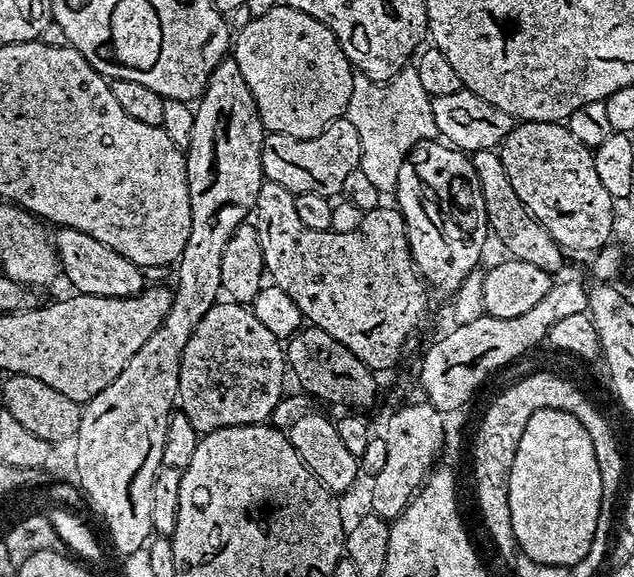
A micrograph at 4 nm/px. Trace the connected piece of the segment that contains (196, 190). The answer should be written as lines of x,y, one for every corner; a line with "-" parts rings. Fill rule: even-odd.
232,58
221,60
216,66
216,70
212,70
212,74
206,83
206,89
202,92
194,108
192,142
184,150
186,173
188,174
188,198
192,206
192,226
188,230
188,242
184,242
182,257
176,262
176,269
178,268
178,288
175,287
173,289
172,306
168,310
164,322
156,330
156,334
152,334
152,338
148,338
148,342
144,342
144,346
140,346
140,350
136,350
136,354
132,354
128,366
124,366
124,370
120,370
120,374
116,374
116,378
112,383
104,386
104,390
100,390
100,394
96,394
91,400
87,400
81,405
82,417
78,427
78,435
72,444
72,447
74,447
74,472
78,475
78,480
76,480
77,487
80,489
85,503
88,506
90,503
91,510
102,519
102,524
106,527
107,534
110,535
110,544
119,552
119,557
125,558
143,551
154,532
154,527
152,526
152,482
156,480
156,470
160,466
160,454
164,452
164,438
168,432
168,422
176,408
180,358
182,357
184,346
188,344
188,338
192,336
192,330
196,330
196,326
200,326
200,318
204,318
204,314
208,314
208,310
212,310
212,306
219,303
220,297
223,295
222,283
220,282
220,258
224,254
224,246
228,246
228,238
232,238
232,234
237,230
238,226
247,223
248,217
254,211
256,194
260,194
260,186
264,182
262,163
260,162
263,135
262,119
258,113
256,102
252,98
252,90
248,90
248,82
244,82
244,74
240,74
240,66

